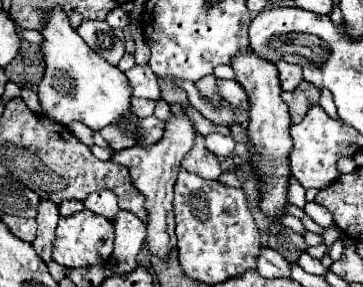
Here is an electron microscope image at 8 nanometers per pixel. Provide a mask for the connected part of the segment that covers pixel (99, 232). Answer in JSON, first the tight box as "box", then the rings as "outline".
{"box":[53,209,115,269],"outline":[[[87,209],[77,211],[69,219],[59,219],[59,225],[55,231],[57,239],[55,239],[55,247],[53,247],[53,259],[69,269],[107,263],[113,253],[113,237],[115,237],[113,231],[115,231],[113,221],[109,221],[101,215],[95,215]]]}

